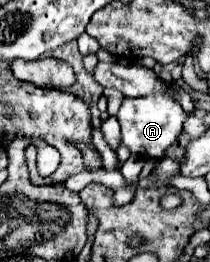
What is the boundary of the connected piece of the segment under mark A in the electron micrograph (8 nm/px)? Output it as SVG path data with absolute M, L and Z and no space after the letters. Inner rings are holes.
M148 95L136 99L124 99L118 111L118 121L122 127L120 145L126 145L132 153L144 159L164 159L166 149L174 145L182 133L184 121L190 115L180 107L178 101L162 97L162 95Z

